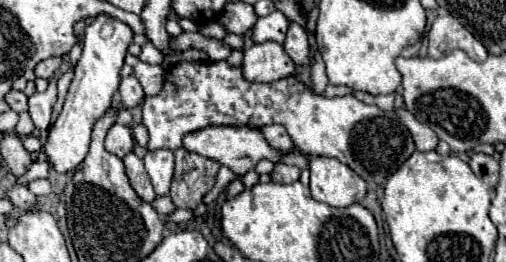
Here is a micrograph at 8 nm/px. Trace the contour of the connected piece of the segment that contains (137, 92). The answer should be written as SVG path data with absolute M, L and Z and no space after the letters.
M130 75L130 77L124 77L120 81L120 97L122 97L122 105L126 109L132 109L132 107L140 105L146 95L144 95L142 85L138 83L138 79L134 75Z

